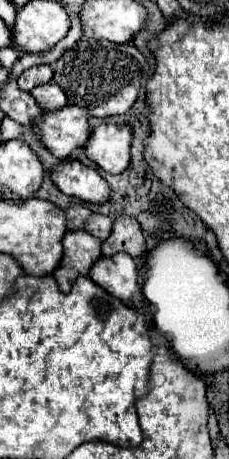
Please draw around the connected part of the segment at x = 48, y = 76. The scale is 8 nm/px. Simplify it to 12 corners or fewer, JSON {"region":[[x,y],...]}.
{"region":[[50,65],[30,67],[18,77],[22,91],[52,81]]}

